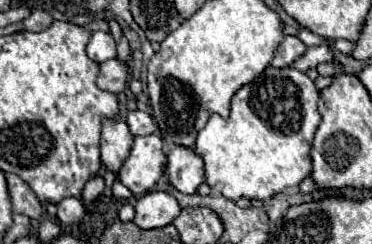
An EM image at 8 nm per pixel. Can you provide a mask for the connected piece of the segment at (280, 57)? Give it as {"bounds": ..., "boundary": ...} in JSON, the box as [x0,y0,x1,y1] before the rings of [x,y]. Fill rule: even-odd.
{"bounds":[272,36,306,68],"boundary":[[[284,36],[284,40],[278,46],[276,56],[272,58],[272,66],[276,68],[286,68],[292,66],[296,58],[300,58],[306,52],[306,46],[296,38],[296,36]]]}

